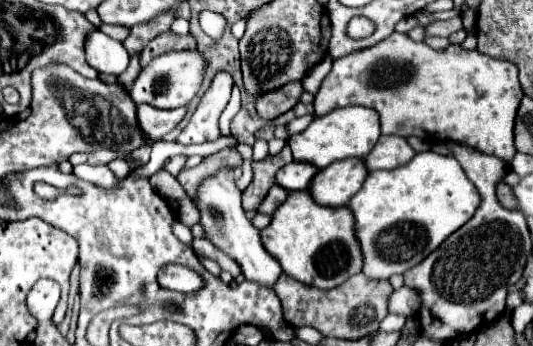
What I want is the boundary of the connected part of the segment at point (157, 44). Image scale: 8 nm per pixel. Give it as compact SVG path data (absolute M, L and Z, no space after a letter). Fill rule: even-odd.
M166 31L144 47L144 51L140 53L140 63L142 63L142 67L146 67L146 63L150 63L150 59L154 59L166 51L186 51L186 49L194 49L194 47L196 47L194 37L190 37L190 35L178 37L170 31Z

